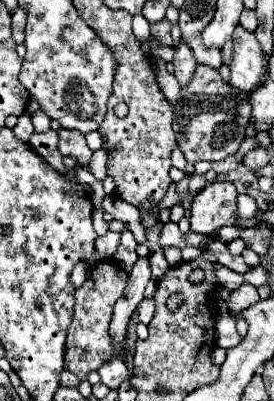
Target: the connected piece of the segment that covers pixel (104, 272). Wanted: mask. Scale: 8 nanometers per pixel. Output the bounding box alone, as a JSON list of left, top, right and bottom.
[65,260,129,380]

